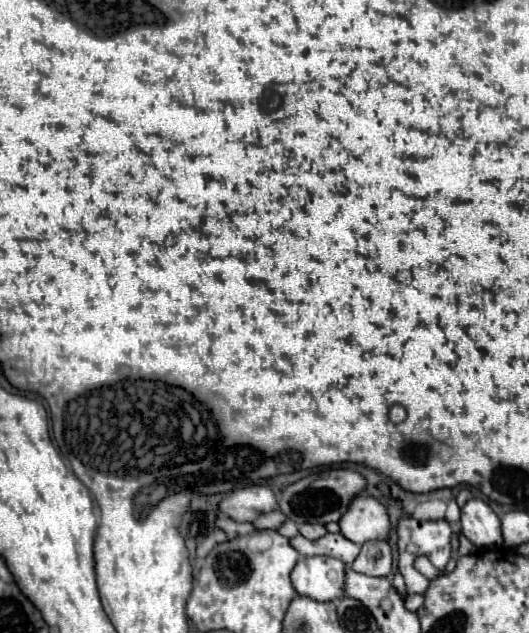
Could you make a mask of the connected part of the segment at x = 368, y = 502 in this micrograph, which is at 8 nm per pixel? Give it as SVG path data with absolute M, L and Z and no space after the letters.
M355 496L339 520L341 534L361 546L369 540L381 540L389 534L389 518L383 504L371 496Z

